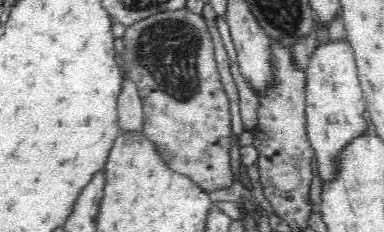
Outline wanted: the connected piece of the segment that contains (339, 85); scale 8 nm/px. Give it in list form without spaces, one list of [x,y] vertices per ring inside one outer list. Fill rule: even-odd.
[[[345,38],[319,40],[307,58],[304,72],[304,121],[310,145],[317,160],[320,179],[334,174],[334,158],[338,150],[355,134],[366,129],[367,111],[359,88],[353,51]]]

